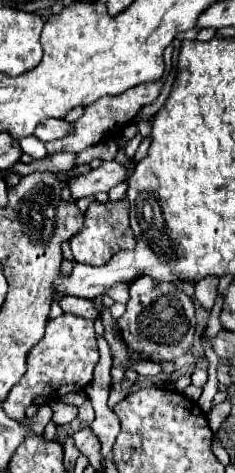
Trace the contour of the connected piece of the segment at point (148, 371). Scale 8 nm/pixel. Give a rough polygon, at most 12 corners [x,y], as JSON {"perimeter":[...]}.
{"perimeter":[[152,361],[130,363],[142,377],[154,377],[162,373],[162,365]]}

